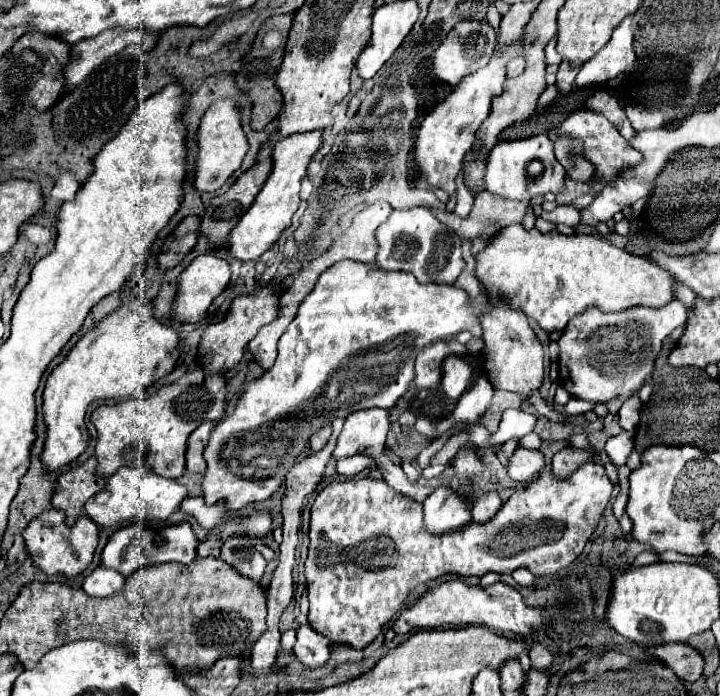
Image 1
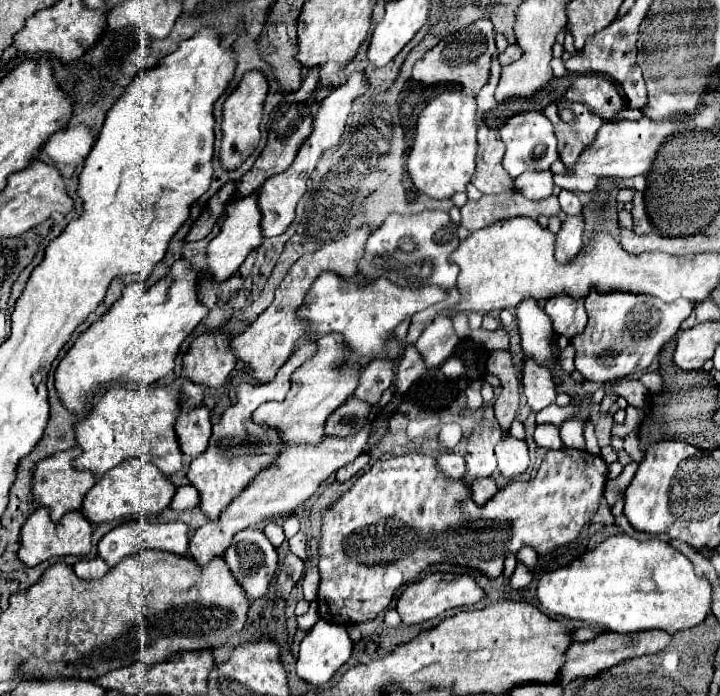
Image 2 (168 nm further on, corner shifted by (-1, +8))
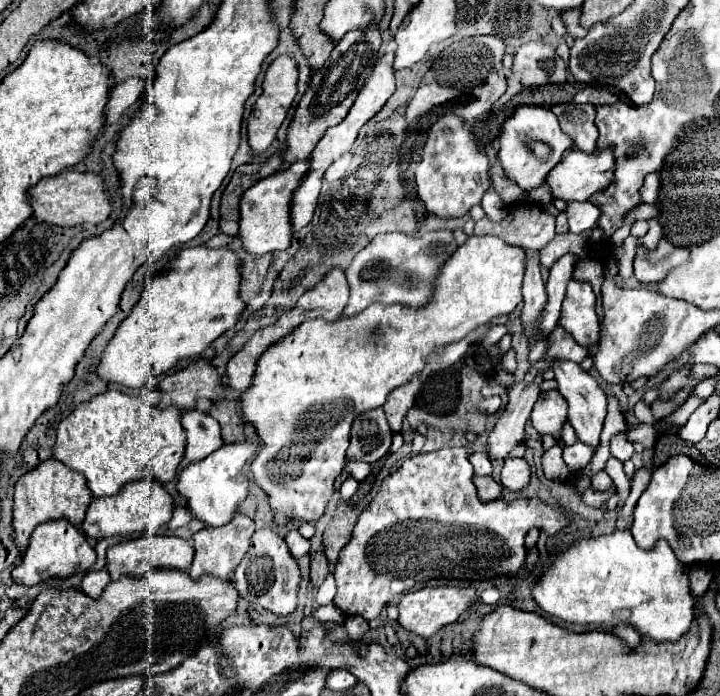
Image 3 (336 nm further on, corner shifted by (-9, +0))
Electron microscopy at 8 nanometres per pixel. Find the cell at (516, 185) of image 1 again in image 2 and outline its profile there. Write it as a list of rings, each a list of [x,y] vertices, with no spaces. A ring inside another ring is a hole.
[[[522,111],[512,115],[502,127],[500,127],[500,137],[506,143],[506,155],[504,155],[504,169],[512,179],[516,179],[520,173],[528,169],[548,169],[560,155],[558,155],[558,141],[552,131],[552,123],[546,119],[544,113],[540,111]]]

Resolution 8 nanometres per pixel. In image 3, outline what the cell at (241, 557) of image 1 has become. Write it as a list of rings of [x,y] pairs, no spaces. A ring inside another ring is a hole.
[[[272,529],[256,531],[246,557],[234,571],[234,587],[238,589],[240,597],[276,615],[288,615],[296,609],[298,585],[300,585],[300,569],[296,559],[290,555],[284,539],[276,535]]]

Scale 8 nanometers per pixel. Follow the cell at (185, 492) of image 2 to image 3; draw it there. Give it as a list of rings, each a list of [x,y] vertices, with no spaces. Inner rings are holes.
[[[176,507],[176,509],[174,509],[174,515],[172,515],[170,523],[168,523],[168,527],[170,527],[170,529],[184,527],[184,525],[190,523],[190,519],[194,519],[194,517],[192,517],[192,513],[190,513],[188,507]]]

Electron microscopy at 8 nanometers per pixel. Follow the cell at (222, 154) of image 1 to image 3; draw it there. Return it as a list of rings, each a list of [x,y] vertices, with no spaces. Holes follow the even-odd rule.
[[[278,57],[272,61],[272,65],[268,67],[264,81],[262,81],[262,95],[258,97],[252,115],[248,117],[248,145],[250,145],[250,155],[260,155],[264,153],[270,143],[276,137],[278,127],[282,125],[286,111],[290,109],[294,97],[296,97],[296,81],[298,81],[298,71],[296,71],[296,63],[290,57]]]

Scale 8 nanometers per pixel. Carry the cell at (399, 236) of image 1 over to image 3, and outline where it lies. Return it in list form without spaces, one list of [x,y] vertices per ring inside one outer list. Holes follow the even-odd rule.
[[[446,229],[430,231],[422,237],[410,237],[406,233],[386,233],[376,235],[368,247],[364,247],[346,269],[346,279],[350,285],[350,301],[344,317],[354,317],[362,313],[372,303],[392,305],[400,303],[412,309],[424,309],[430,305],[434,295],[434,283],[442,265],[458,249],[454,233]]]

